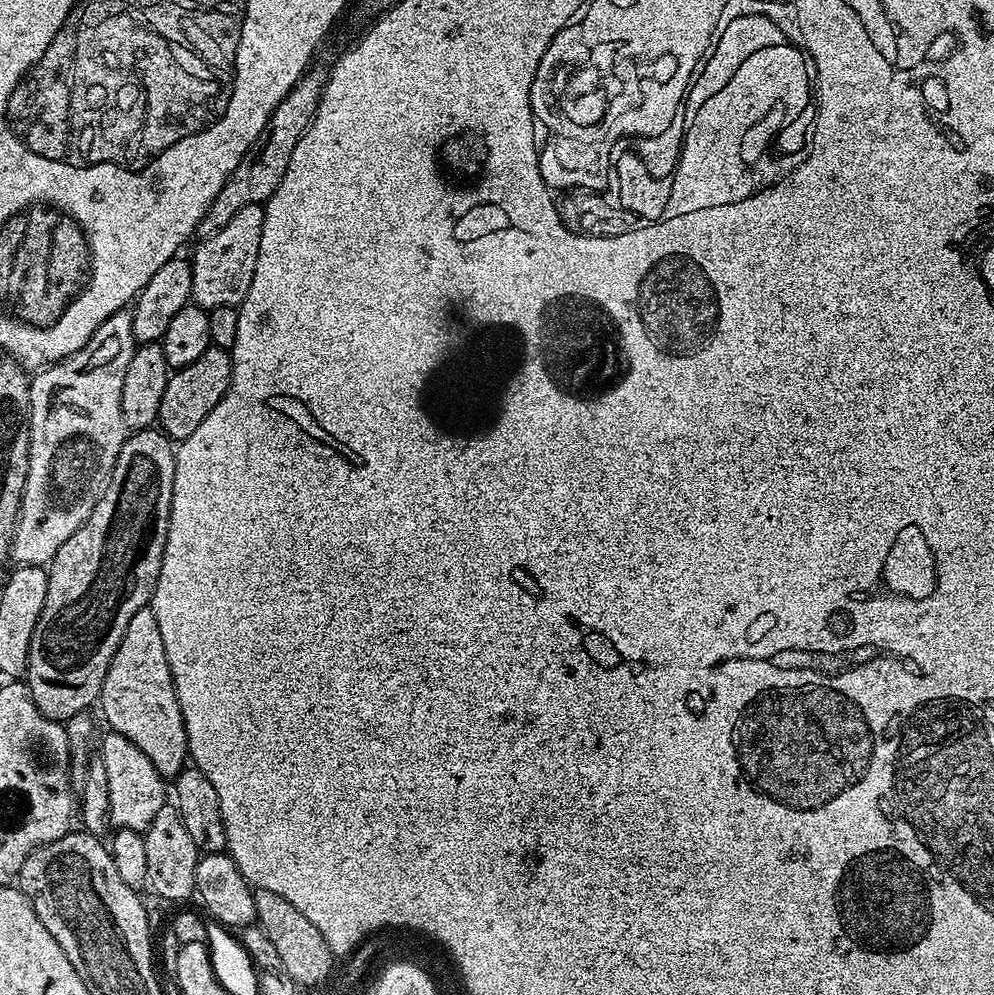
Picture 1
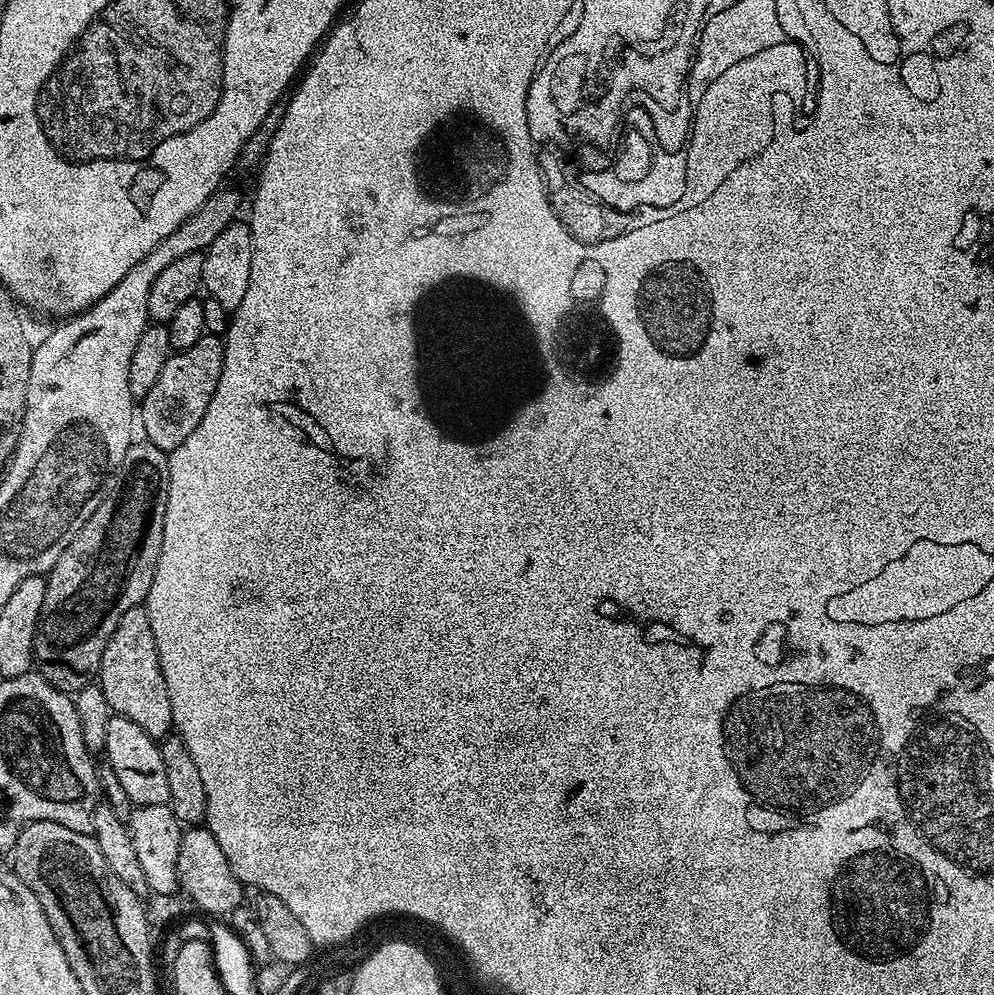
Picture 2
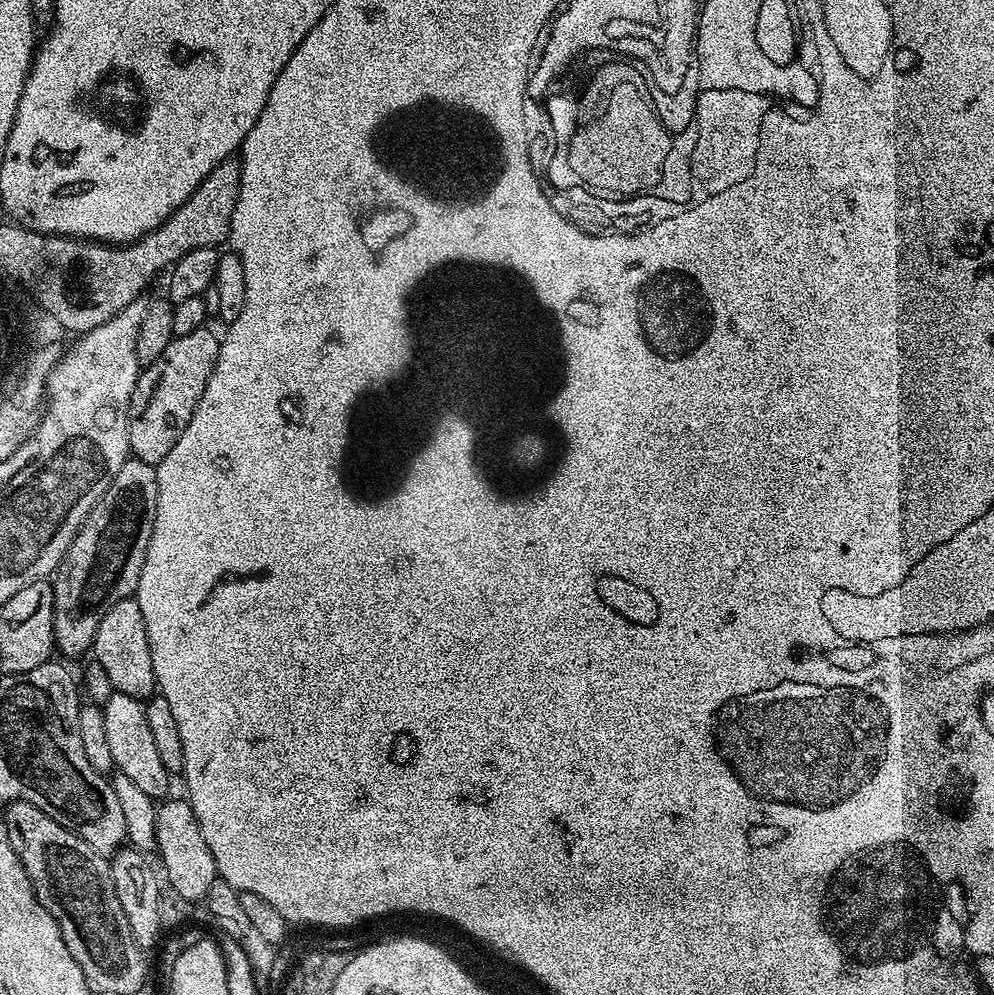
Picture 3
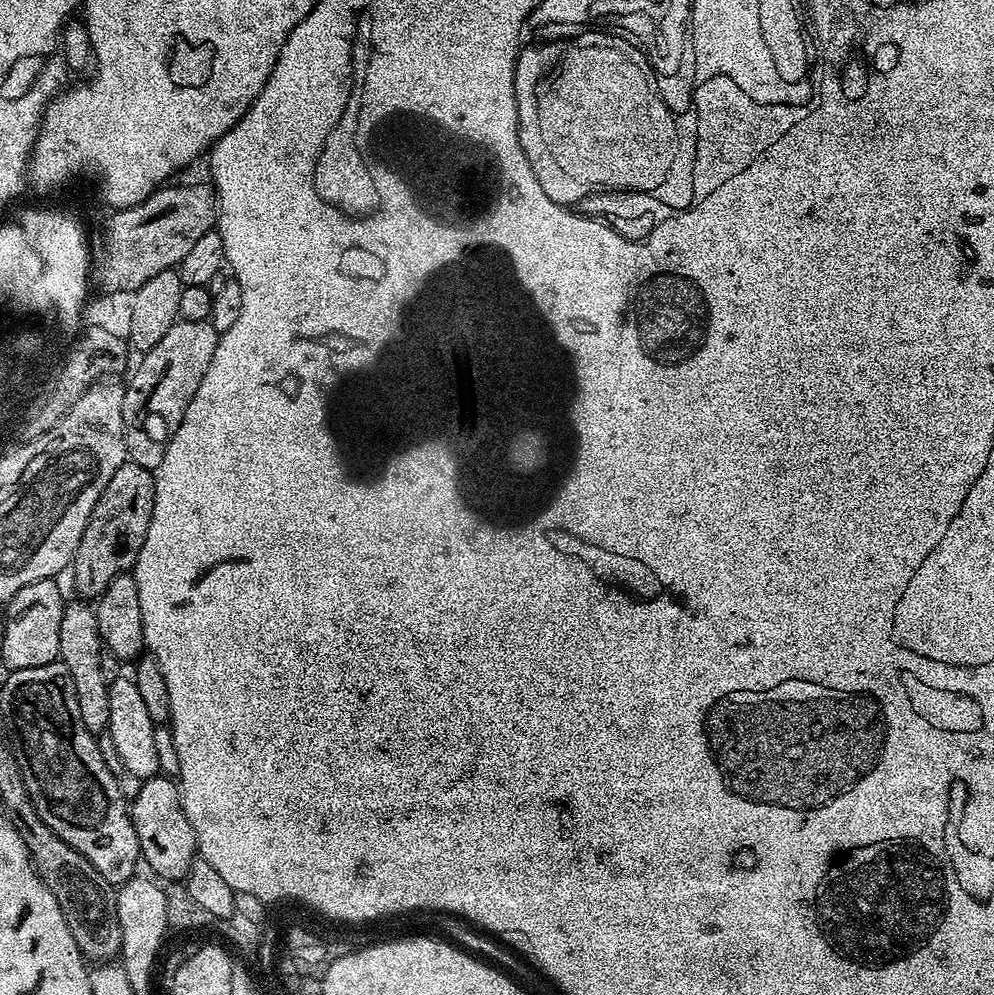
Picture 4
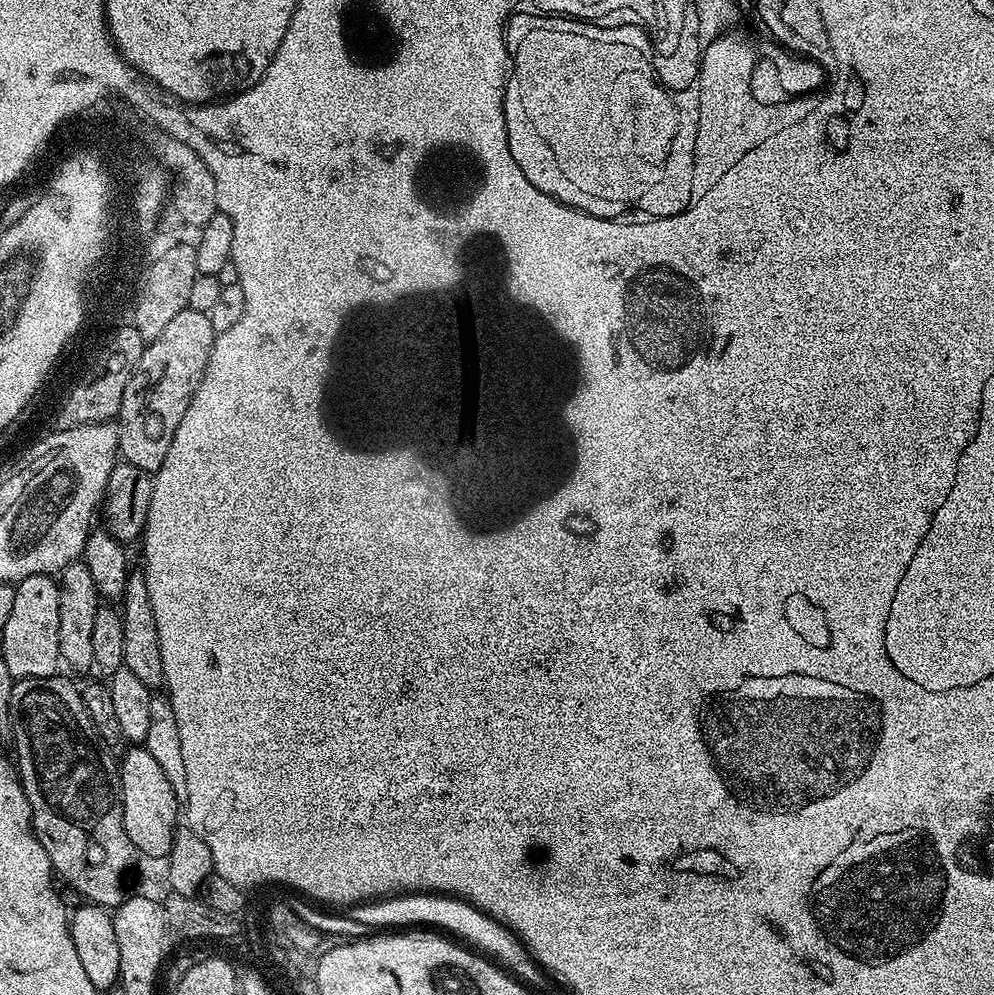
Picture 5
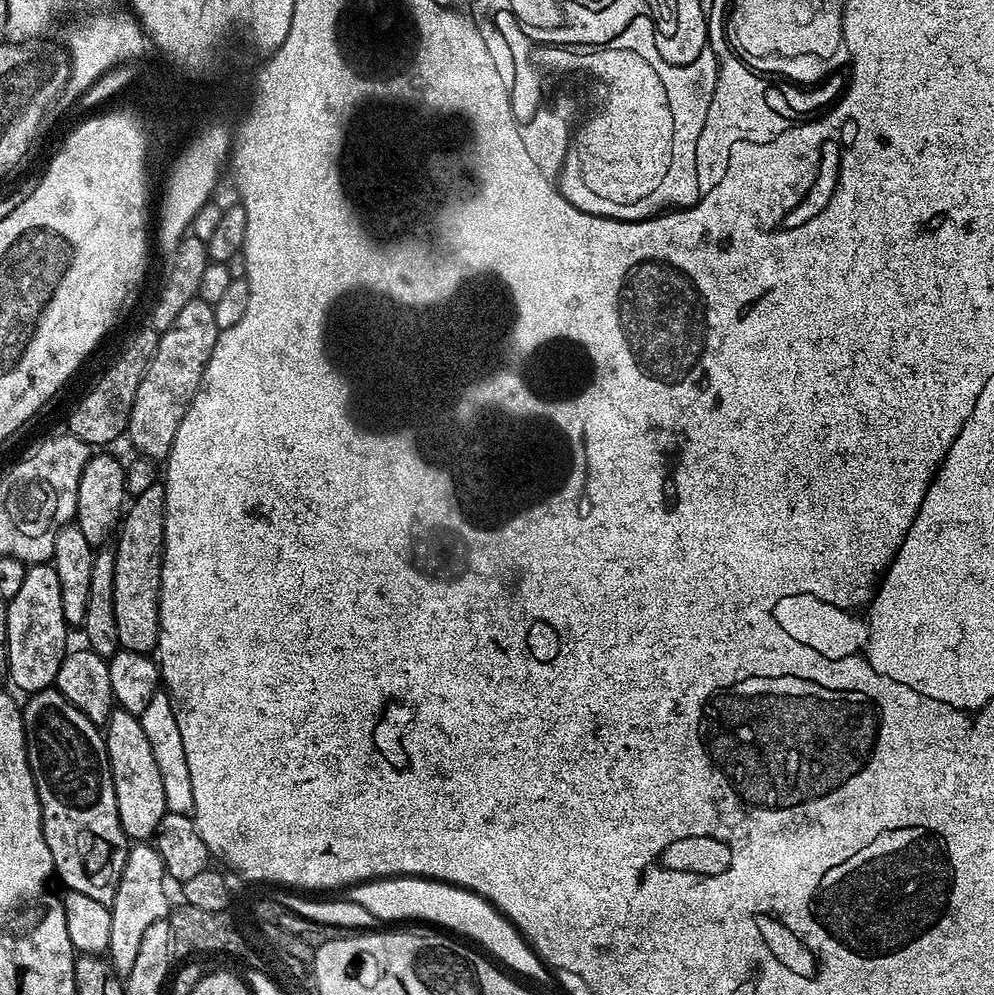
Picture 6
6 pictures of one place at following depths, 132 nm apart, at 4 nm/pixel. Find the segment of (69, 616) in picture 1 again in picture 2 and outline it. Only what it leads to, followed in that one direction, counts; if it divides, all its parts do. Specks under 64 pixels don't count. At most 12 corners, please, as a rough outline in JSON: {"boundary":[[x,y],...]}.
{"boundary":[[130,445],[46,574],[32,655],[99,677],[162,550],[169,453]]}

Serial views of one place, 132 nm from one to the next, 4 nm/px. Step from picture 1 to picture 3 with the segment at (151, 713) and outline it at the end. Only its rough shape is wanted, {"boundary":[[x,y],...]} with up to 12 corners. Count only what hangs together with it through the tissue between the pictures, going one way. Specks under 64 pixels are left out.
{"boundary":[[135,598],[114,602],[90,652],[115,691],[157,691]]}

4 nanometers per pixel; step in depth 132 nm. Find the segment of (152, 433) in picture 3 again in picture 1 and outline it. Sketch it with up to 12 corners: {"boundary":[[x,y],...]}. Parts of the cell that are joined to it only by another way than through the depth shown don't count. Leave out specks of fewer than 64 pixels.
{"boundary":[[210,346],[175,369],[159,431],[190,438],[232,384],[232,353]]}

